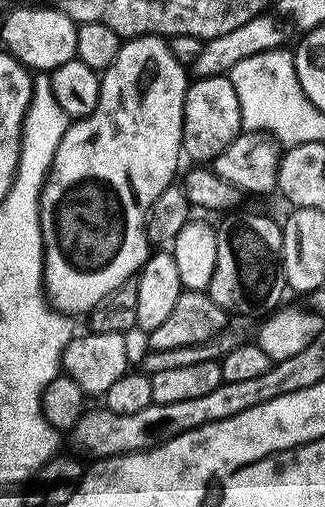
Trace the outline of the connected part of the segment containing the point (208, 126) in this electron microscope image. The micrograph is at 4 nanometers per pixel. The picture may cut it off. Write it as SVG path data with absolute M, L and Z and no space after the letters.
M230 77L200 78L187 88L183 105L182 153L192 158L192 163L207 164L218 156L241 133L241 112L237 92Z

